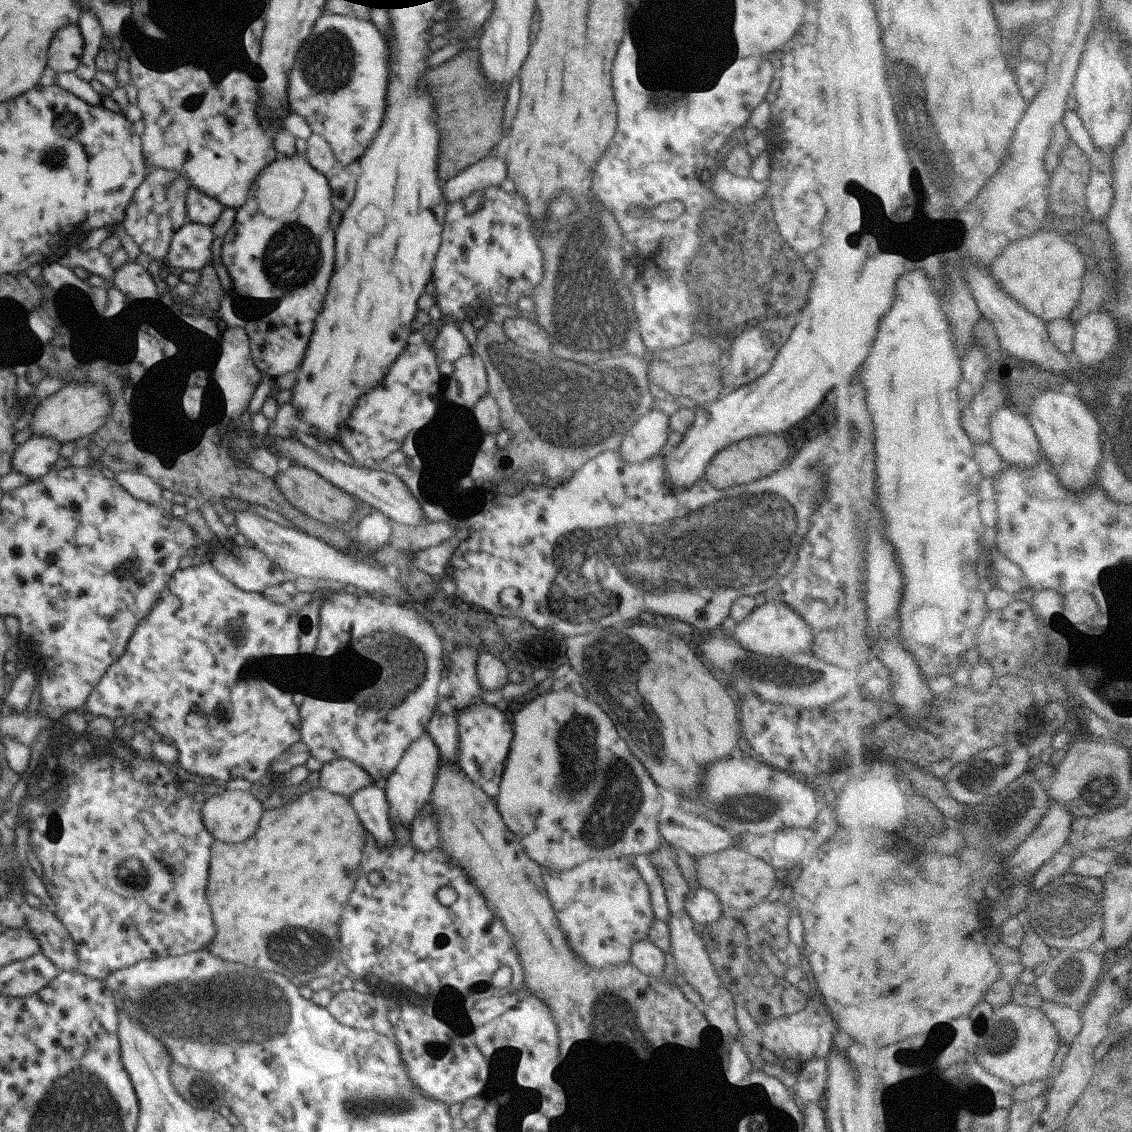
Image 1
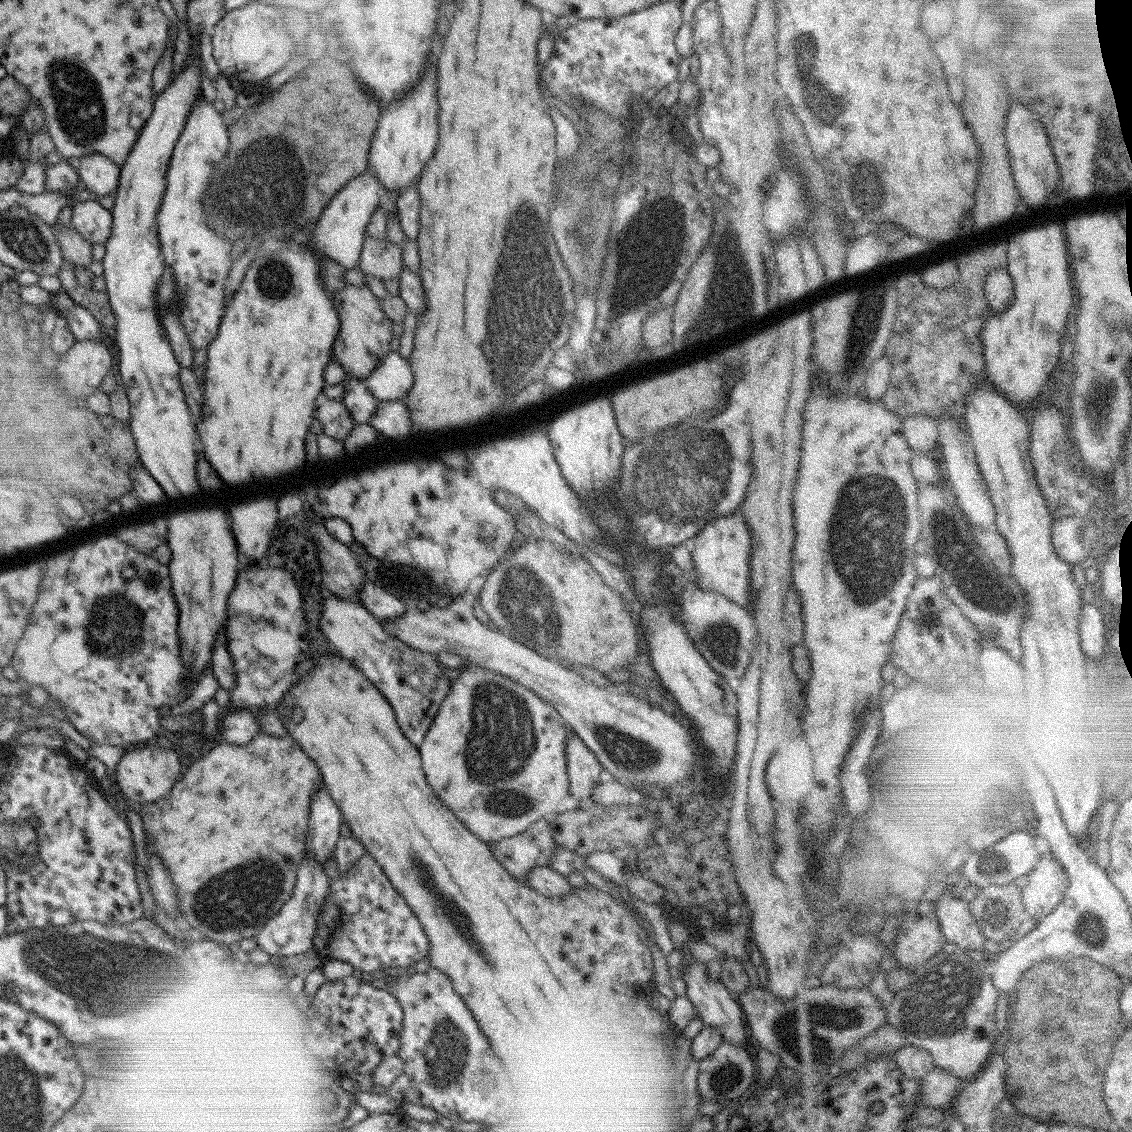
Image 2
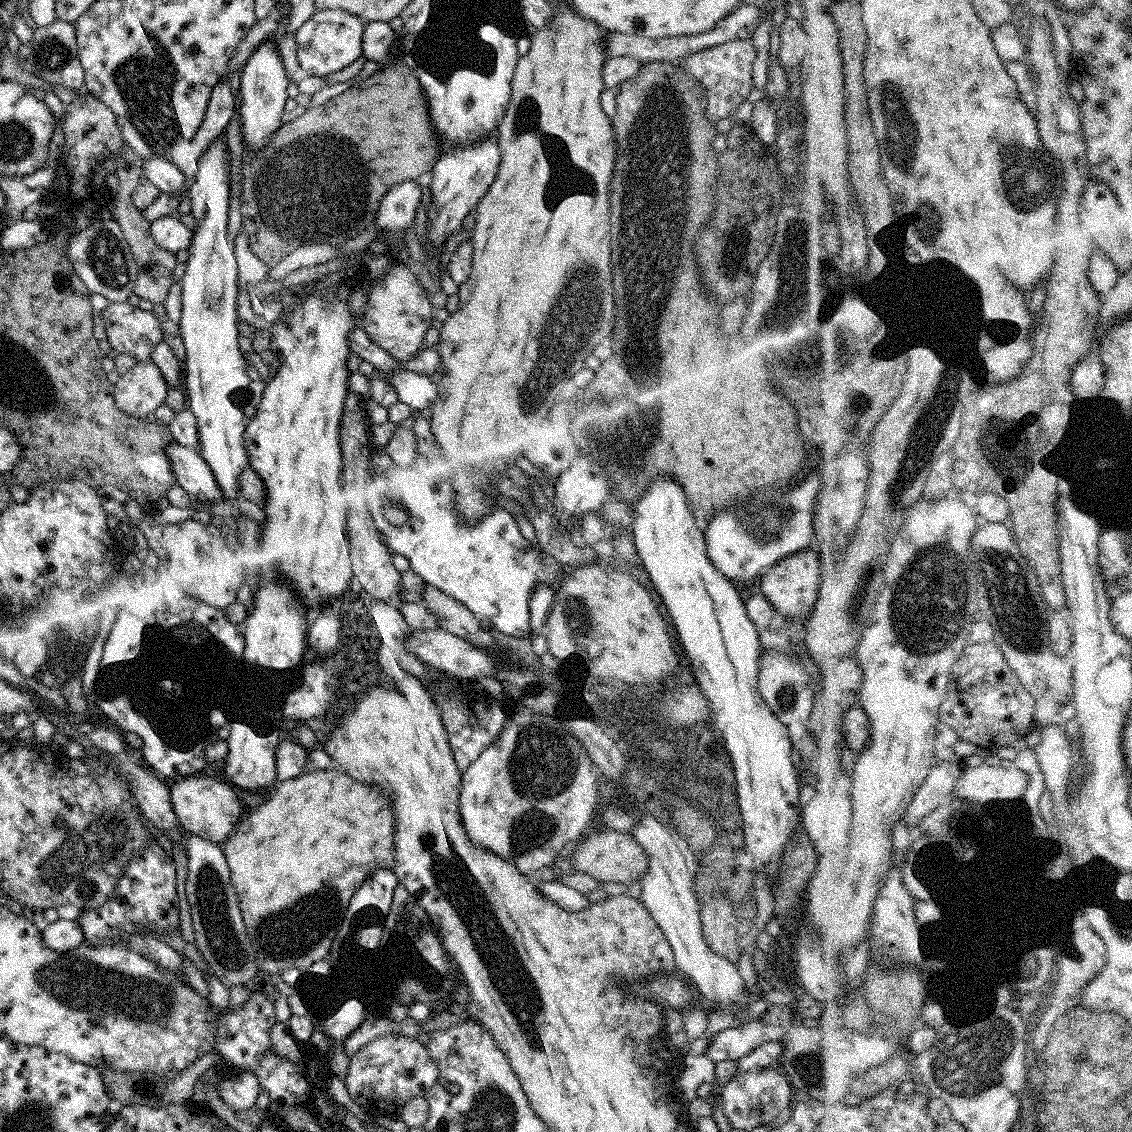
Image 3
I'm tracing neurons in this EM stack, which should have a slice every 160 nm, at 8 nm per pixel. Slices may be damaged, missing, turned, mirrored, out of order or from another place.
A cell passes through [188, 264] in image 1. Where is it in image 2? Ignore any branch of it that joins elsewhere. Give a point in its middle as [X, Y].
[91, 219]

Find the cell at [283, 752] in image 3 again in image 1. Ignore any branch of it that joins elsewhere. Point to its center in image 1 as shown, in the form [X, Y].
[342, 777]

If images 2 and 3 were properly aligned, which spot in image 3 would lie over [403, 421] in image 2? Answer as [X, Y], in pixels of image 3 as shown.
[445, 397]

